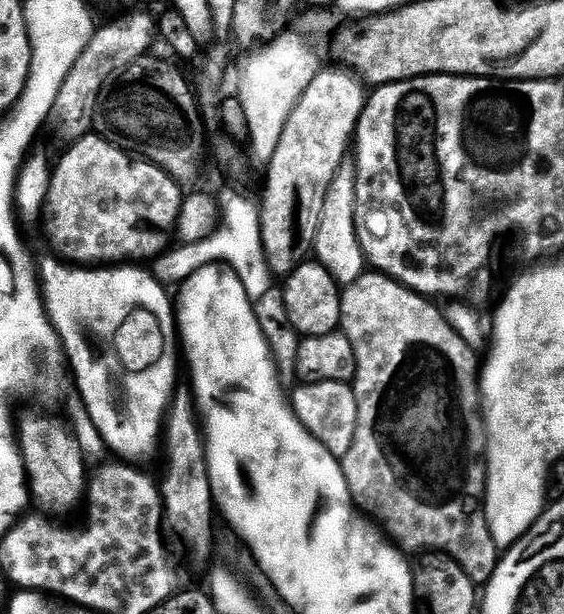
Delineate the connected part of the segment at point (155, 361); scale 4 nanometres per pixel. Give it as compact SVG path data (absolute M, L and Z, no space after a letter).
M50 255L43 265L41 262L40 281L44 286L44 300L50 321L53 322L58 337L63 341L69 368L70 365L74 368L74 377L78 380L78 393L82 396L81 404L97 427L105 448L109 452L111 449L112 452L119 453L122 456L119 458L126 463L142 463L138 461L148 460L158 447L160 449L160 442L164 437L164 422L176 392L174 384L178 381L178 361L180 365L180 349L176 344L176 309L172 304L172 297L166 294L169 293L167 286L160 284L150 271L142 267L75 267L73 264L63 263L54 255Z

